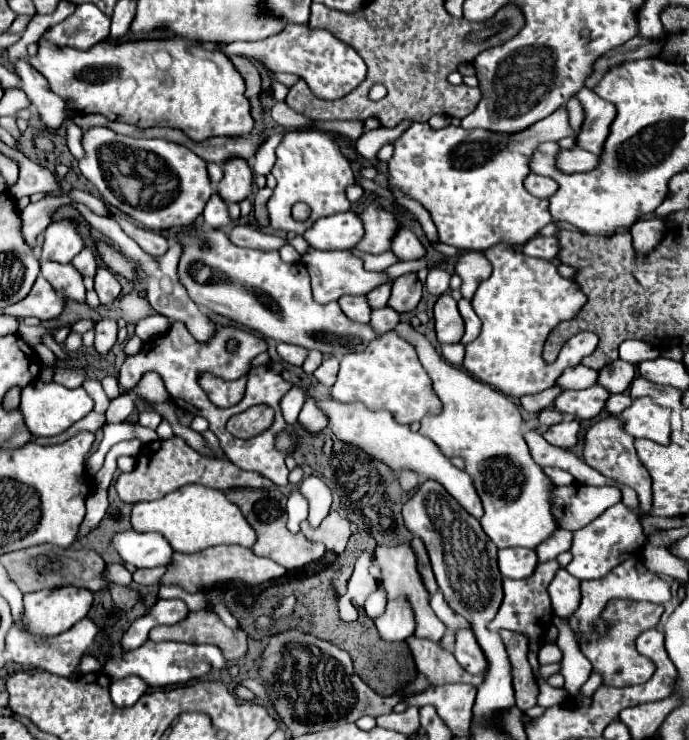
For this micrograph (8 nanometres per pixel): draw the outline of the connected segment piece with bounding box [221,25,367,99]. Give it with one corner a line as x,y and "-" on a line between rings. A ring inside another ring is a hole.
287,25
285,31
263,39
261,43
223,43
221,51
227,55
245,55
245,57
257,57
261,59
273,73
285,71
295,73
301,77
309,89
319,99
341,99
347,93
351,93
363,79
365,79
365,63
359,57
359,53
341,43
337,37
333,37
329,31
317,29
307,33
307,25

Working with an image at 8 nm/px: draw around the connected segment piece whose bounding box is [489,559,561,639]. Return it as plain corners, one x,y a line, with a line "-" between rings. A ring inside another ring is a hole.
545,561
539,563
535,567
535,573
527,579
515,581
515,579
503,579
503,603
499,607
499,613
495,615
495,619
489,623
489,629
493,631
501,631
501,629
509,629
509,631
519,631
525,633
529,639
541,639
543,637
543,629
547,629
549,619
551,619
551,601
547,595
547,585
553,581
555,573
559,571
559,563
553,561

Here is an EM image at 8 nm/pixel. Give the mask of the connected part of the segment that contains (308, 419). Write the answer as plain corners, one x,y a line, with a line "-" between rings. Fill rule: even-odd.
313,399
305,401
305,405
301,409
301,415
303,415
303,419
299,419
297,425
309,435
317,435
327,427
327,419
325,419
325,415
321,415
321,411
313,403

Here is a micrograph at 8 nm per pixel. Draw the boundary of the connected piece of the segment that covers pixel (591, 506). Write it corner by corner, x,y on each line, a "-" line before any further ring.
573,481
571,485
553,487
551,513
557,523
561,523
563,517
567,517
569,531
577,531
619,501
621,501
619,487
611,487
611,485
593,487

